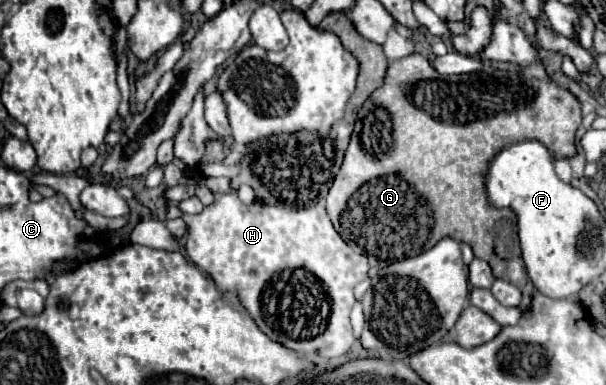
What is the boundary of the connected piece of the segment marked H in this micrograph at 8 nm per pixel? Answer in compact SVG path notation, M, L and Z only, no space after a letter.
M230 191L204 207L198 215L184 215L188 225L186 253L198 269L208 273L218 289L236 291L256 325L274 341L294 349L300 355L318 353L322 357L340 357L354 343L350 309L354 305L354 287L368 277L366 255L352 251L332 227L326 209L316 205L302 211L262 205L260 201L244 205L236 191Z

